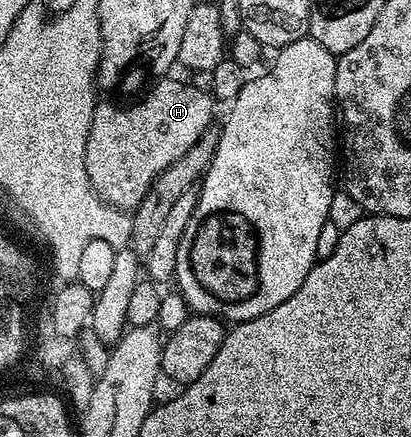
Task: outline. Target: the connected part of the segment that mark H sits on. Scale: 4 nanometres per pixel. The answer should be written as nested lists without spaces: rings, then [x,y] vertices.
[[[160,78],[156,82],[159,84],[132,107],[114,107],[111,103],[96,102],[93,121],[89,125],[89,137],[85,141],[85,173],[89,175],[91,187],[96,193],[121,211],[134,211],[156,177],[169,169],[169,165],[173,165],[177,157],[189,153],[189,149],[197,145],[197,137],[201,137],[201,133],[212,126],[211,114],[215,111],[214,105],[216,106],[212,96],[204,88],[195,86],[194,82],[182,83],[179,79],[171,78]]]

